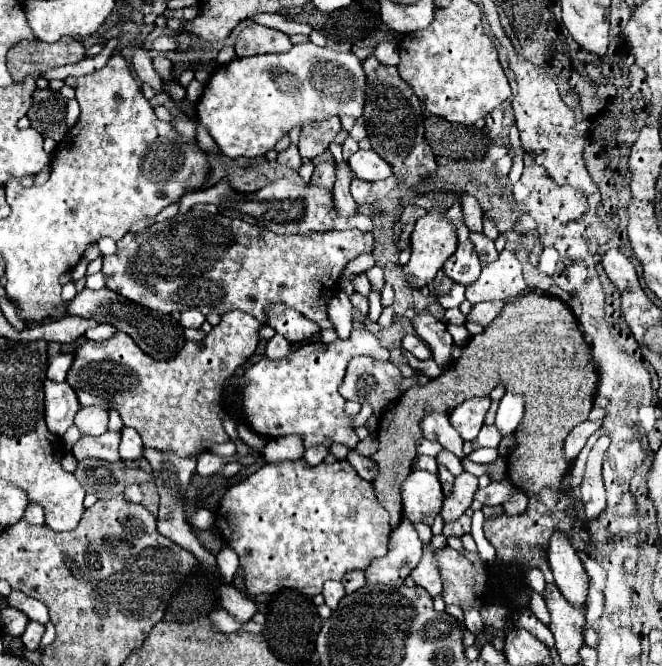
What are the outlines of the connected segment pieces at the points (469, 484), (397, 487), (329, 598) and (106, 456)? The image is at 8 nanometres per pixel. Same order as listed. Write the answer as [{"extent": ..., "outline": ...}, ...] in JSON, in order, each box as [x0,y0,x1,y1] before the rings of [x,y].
[{"extent":[441,471,478,523],"outline":[[[466,471],[462,475],[458,475],[454,481],[454,489],[445,498],[442,506],[441,516],[444,523],[458,521],[460,515],[470,507],[476,491],[478,491],[478,477],[466,473]]]},{"extent":[370,293,598,529],"outline":[[[528,293],[516,303],[506,303],[504,311],[486,327],[484,333],[474,335],[464,347],[460,359],[452,361],[448,369],[442,371],[440,377],[428,381],[426,385],[412,385],[400,401],[394,405],[392,411],[386,411],[380,417],[378,425],[378,451],[370,455],[370,459],[378,465],[380,473],[372,481],[378,493],[378,501],[382,507],[390,513],[390,525],[392,529],[398,527],[402,519],[402,483],[412,473],[412,465],[416,461],[416,443],[424,437],[420,429],[422,417],[430,413],[452,413],[462,401],[472,397],[488,397],[490,391],[498,385],[504,385],[508,393],[520,393],[524,395],[524,421],[520,421],[518,429],[514,431],[516,447],[508,453],[506,465],[508,465],[508,477],[514,487],[520,491],[534,491],[538,493],[544,487],[560,489],[560,483],[570,469],[570,463],[564,457],[564,439],[566,435],[582,421],[588,419],[588,413],[594,403],[596,385],[598,385],[598,371],[592,367],[592,351],[590,345],[584,341],[584,335],[580,331],[578,319],[574,317],[572,309],[566,307],[558,297],[552,295],[538,295]]]},{"extent":[322,581,344,609],"outline":[[[326,581],[322,595],[324,595],[324,603],[326,603],[330,609],[334,609],[334,607],[338,607],[340,599],[344,597],[344,587],[342,587],[340,581]]]},{"extent":[72,431,120,461],"outline":[[[106,431],[100,437],[90,437],[90,435],[80,437],[80,441],[74,445],[72,453],[78,461],[88,459],[88,457],[104,459],[104,461],[120,461],[118,445],[120,445],[120,433]]]}]

